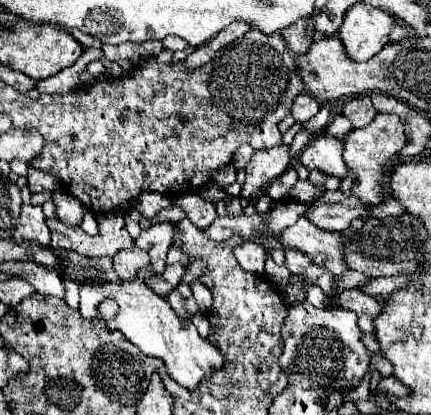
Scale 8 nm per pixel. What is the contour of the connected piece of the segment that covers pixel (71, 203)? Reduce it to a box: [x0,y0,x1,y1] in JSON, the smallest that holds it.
[53,190,83,226]

